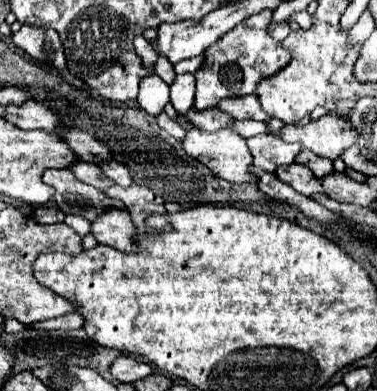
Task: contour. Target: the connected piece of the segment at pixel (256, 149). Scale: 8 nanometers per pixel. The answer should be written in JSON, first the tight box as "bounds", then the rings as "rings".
{"bounds":[246,133,302,173],"rings":[[[260,133],[246,141],[248,141],[248,149],[254,157],[254,165],[268,173],[272,173],[278,165],[290,165],[294,161],[294,157],[298,155],[298,151],[302,149],[302,145],[284,143],[280,137],[272,135],[272,133]]]}

